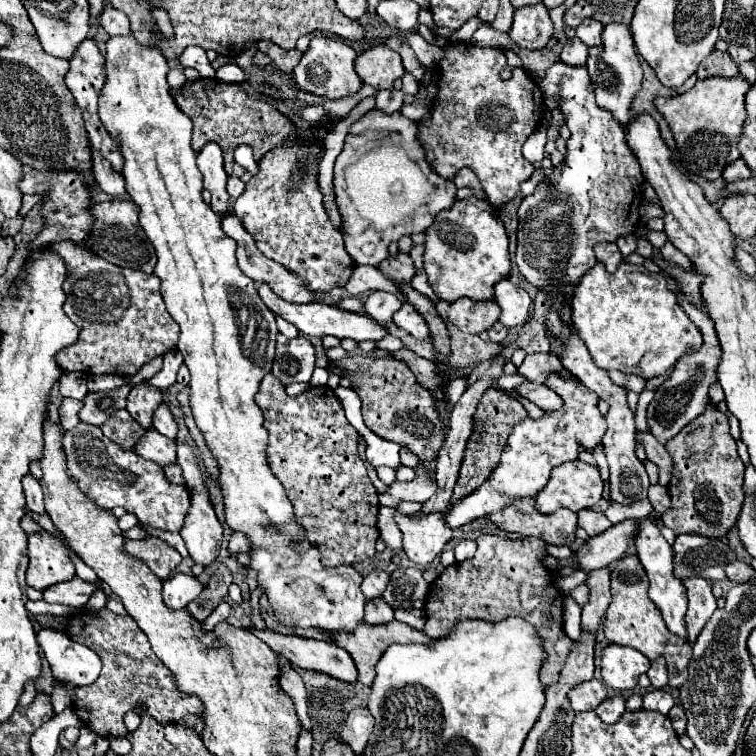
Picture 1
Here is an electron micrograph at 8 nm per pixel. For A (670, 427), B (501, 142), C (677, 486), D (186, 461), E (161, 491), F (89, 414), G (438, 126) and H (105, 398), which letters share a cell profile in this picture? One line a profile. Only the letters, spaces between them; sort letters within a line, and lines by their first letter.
A
B G
C
D
E
F H

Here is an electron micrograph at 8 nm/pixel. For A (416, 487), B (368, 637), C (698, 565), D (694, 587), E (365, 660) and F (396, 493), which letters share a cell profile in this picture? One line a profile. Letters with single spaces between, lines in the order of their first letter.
A F
B E
C
D

